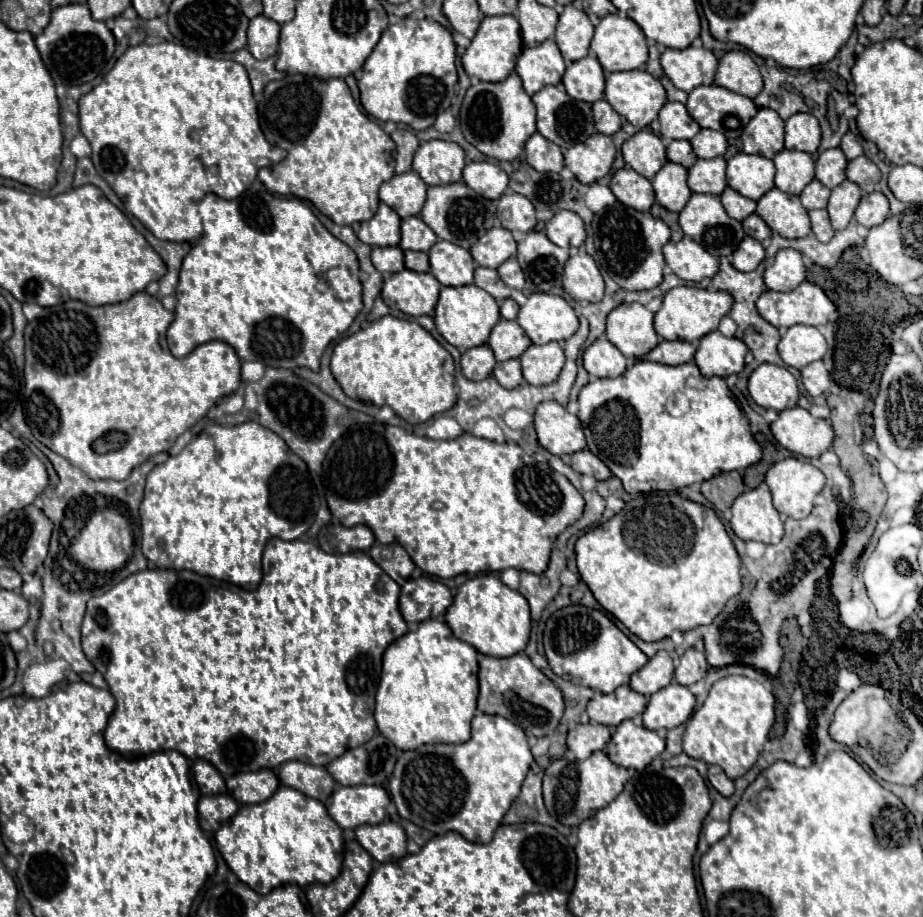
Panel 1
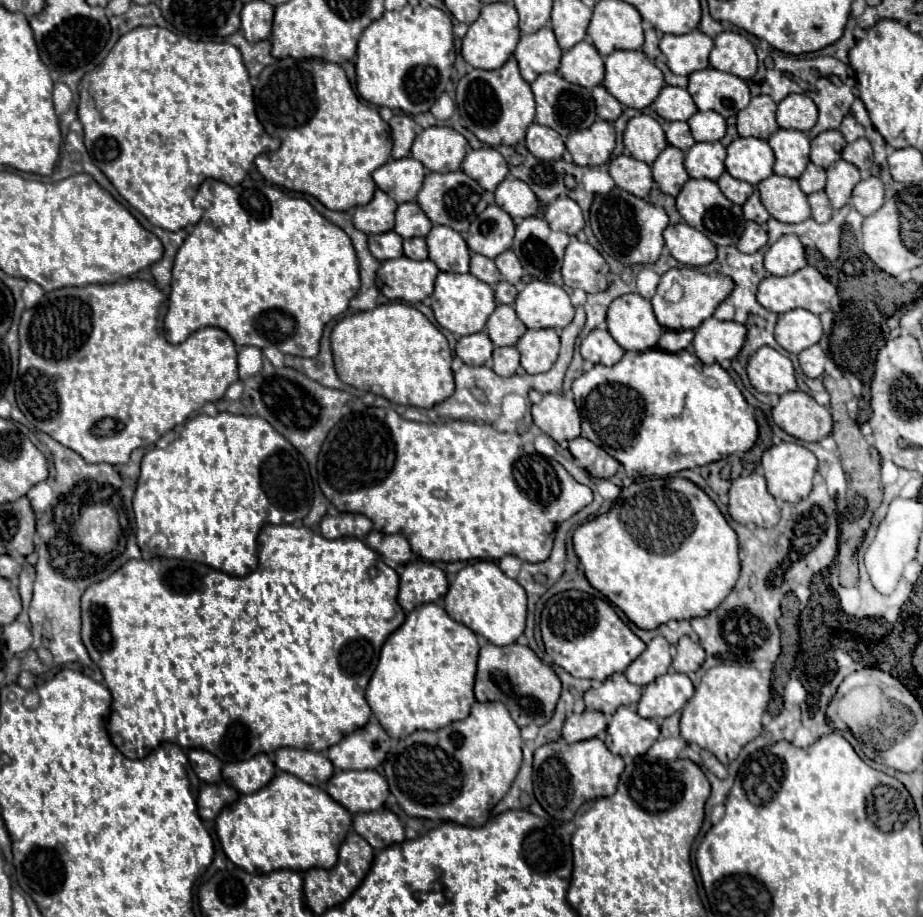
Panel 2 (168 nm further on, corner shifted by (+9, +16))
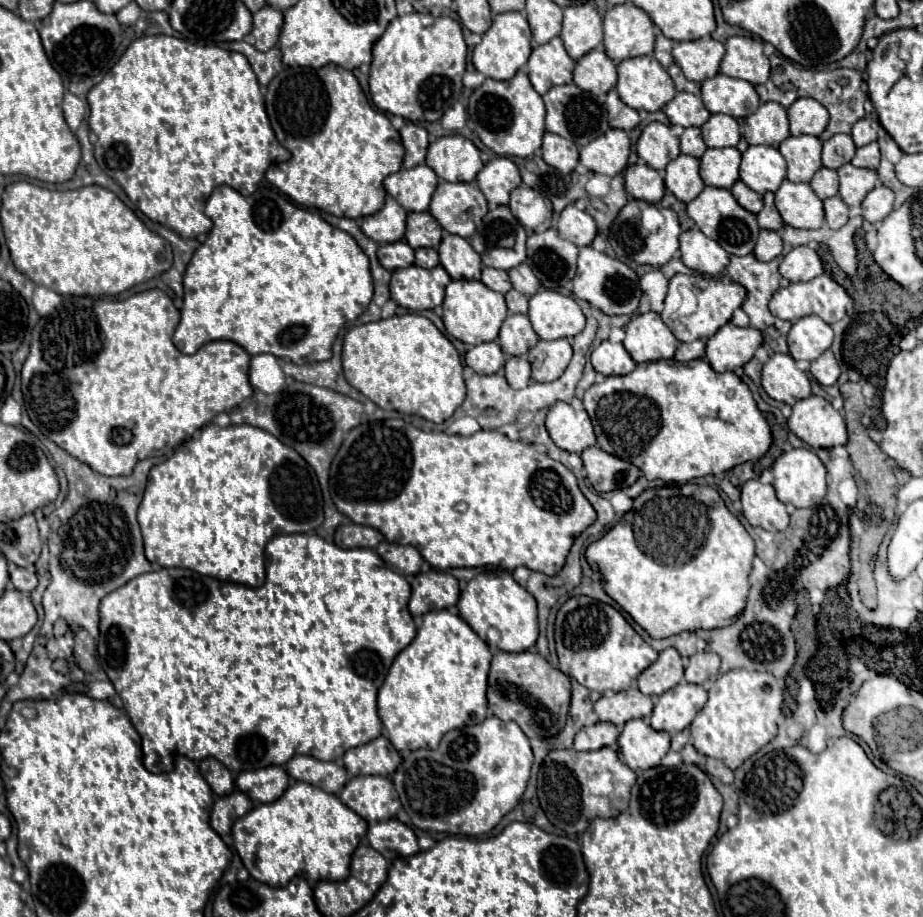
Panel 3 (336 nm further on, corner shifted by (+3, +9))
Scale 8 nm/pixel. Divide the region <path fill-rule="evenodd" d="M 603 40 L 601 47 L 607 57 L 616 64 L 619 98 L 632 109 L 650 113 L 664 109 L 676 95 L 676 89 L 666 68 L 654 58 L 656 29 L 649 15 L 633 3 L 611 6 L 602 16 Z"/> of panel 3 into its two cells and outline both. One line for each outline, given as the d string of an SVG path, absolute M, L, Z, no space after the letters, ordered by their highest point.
M630 2L611 6L602 23L601 47L614 64L632 57L654 56L656 29L643 9Z
M652 55L625 59L616 64L619 98L632 109L650 113L664 109L676 95L676 89L666 68Z

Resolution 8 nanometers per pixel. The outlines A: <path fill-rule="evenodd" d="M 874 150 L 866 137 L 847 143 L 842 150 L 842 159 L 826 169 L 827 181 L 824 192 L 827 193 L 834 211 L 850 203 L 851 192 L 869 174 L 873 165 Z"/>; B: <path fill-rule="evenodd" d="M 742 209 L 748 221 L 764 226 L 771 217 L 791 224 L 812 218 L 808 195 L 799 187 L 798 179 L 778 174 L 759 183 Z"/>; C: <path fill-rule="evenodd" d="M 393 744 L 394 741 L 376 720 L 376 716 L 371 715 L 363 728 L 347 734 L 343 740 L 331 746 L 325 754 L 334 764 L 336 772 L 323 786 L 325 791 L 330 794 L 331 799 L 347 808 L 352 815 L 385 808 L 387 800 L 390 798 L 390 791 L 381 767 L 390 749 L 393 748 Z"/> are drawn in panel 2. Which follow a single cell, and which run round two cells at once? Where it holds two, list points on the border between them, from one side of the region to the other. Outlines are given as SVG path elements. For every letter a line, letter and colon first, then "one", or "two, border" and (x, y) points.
A: two, border (842, 159), (852, 163), (863, 174)
B: two, border (756, 191), (759, 194), (762, 205), (772, 216)
C: two, border (336, 769), (375, 768), (380, 770)

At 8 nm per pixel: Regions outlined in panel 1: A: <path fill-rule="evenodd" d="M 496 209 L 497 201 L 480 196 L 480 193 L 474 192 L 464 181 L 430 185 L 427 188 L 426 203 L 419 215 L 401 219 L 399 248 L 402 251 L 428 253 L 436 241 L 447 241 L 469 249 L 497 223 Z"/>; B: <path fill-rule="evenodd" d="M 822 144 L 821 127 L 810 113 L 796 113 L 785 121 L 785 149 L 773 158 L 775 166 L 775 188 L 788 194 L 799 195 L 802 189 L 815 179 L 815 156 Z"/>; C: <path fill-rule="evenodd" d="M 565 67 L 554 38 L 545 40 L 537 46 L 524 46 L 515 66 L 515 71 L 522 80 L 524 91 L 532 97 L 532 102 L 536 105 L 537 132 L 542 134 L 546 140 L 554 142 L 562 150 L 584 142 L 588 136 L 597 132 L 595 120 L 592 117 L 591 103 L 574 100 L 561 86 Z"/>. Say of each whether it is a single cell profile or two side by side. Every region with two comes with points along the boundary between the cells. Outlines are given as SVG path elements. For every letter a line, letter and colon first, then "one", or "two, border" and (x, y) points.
A: two, border (419, 215), (430, 228), (439, 240)
B: two, border (785, 149), (806, 151), (813, 155)
C: two, border (560, 85), (544, 85), (531, 96)

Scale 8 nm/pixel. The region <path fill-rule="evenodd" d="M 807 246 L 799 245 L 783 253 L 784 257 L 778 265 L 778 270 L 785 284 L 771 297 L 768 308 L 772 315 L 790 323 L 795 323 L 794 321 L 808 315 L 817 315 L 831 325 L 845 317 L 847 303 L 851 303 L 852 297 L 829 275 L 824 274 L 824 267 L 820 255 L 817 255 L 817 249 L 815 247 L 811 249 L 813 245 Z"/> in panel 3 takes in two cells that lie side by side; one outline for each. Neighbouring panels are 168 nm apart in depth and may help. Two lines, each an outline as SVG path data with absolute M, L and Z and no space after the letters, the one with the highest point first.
M799 245L783 253L783 260L778 265L779 274L785 283L809 281L824 274L824 267L817 249L813 245Z
M821 274L805 282L785 283L771 297L768 308L772 315L790 323L795 323L794 321L808 317L808 315L817 315L825 323L831 325L845 317L847 303L851 303L851 298L845 289L833 281L829 275Z

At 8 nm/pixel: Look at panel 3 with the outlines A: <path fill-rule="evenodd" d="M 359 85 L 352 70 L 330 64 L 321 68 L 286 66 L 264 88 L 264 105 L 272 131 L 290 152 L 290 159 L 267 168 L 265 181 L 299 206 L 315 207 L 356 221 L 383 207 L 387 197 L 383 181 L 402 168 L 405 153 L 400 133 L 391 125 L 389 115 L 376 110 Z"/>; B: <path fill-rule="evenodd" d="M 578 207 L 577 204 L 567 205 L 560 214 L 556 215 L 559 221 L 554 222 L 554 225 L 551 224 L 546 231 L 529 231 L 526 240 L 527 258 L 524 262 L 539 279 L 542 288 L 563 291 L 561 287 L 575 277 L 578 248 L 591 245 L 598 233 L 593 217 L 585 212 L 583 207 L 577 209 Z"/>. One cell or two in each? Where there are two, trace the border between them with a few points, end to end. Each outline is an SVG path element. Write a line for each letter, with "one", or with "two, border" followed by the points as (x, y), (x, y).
A: one
B: two, border (554, 224), (558, 234), (570, 240), (577, 248)

